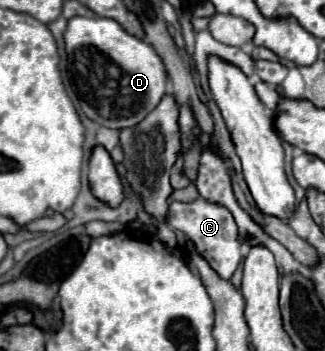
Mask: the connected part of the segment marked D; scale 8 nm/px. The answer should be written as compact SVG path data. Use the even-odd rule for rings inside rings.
M74 16L72 20L68 20L66 32L64 32L64 44L66 44L68 62L74 72L68 76L72 78L72 88L78 96L80 108L90 120L98 122L100 126L116 128L116 130L134 126L148 112L152 112L158 106L160 98L166 94L166 72L160 56L154 52L154 48L148 42L130 36L116 20Z

